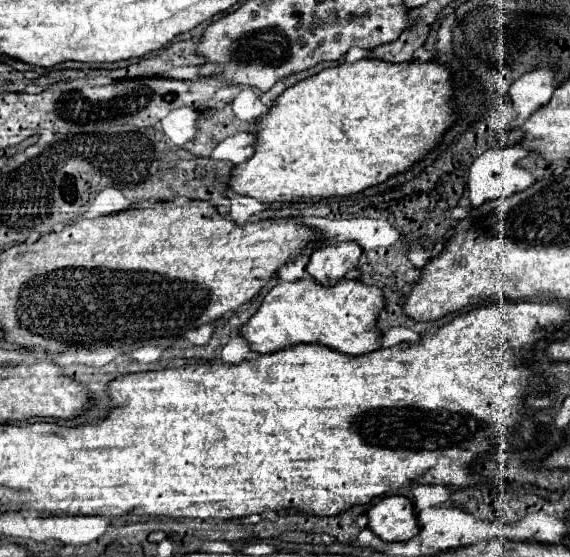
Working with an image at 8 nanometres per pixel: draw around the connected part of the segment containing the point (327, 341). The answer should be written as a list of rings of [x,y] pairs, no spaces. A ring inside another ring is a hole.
[[[301,278],[295,282],[277,282],[277,286],[273,286],[269,290],[269,294],[263,298],[259,310],[247,320],[247,324],[241,326],[239,336],[247,340],[249,348],[253,352],[259,354],[267,354],[267,352],[275,352],[275,350],[283,350],[295,344],[323,344],[329,346],[333,350],[339,350],[343,354],[367,354],[371,350],[379,348],[379,330],[375,328],[377,322],[377,314],[383,308],[383,292],[375,286],[365,286],[357,280],[339,280],[333,286],[323,286],[313,278]]]

